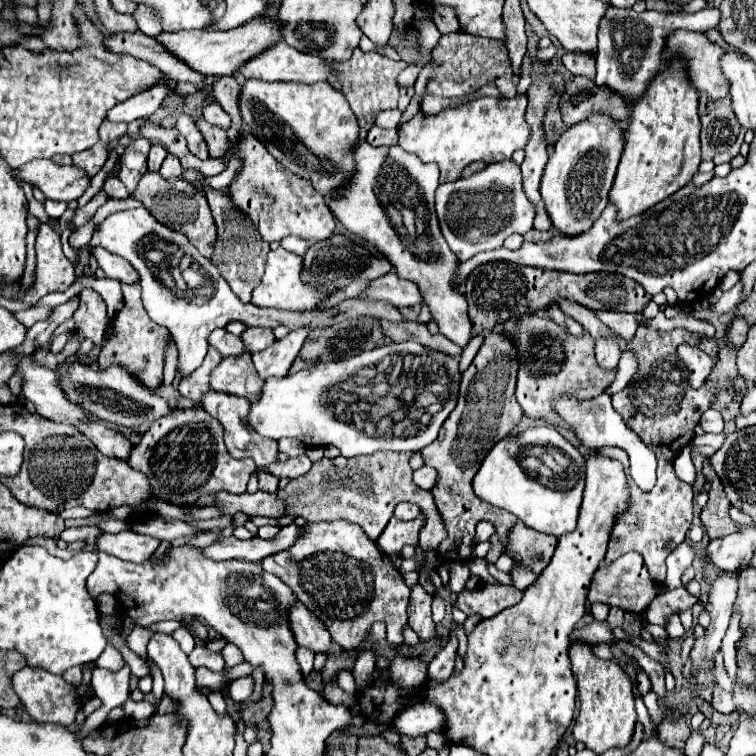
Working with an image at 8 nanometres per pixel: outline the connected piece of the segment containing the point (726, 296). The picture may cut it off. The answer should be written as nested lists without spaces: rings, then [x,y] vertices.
[[[738,282],[732,290],[724,292],[724,294],[720,296],[720,300],[718,300],[716,304],[712,304],[712,306],[710,306],[710,310],[712,310],[712,312],[716,312],[716,314],[730,312],[730,310],[738,304],[738,300],[740,300],[740,298],[742,298],[742,284]]]

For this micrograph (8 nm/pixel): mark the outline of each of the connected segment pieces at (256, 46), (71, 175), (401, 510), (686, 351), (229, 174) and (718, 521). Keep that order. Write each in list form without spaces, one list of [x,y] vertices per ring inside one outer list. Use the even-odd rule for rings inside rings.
[[[254,18],[234,30],[178,30],[178,32],[160,32],[154,36],[170,54],[176,54],[182,62],[192,66],[192,70],[204,76],[226,76],[232,74],[246,60],[254,58],[268,46],[274,46],[280,40],[280,26],[270,18]]]
[[[50,160],[28,162],[18,172],[22,180],[40,188],[50,200],[78,200],[90,186],[90,176],[84,170],[72,166],[58,166]]]
[[[400,502],[398,506],[396,506],[396,518],[400,518],[400,520],[412,520],[412,518],[416,518],[416,514],[420,512],[420,508],[416,506],[416,504],[412,504],[412,502]]]
[[[680,344],[676,348],[676,354],[678,354],[678,358],[682,360],[682,364],[684,364],[686,372],[688,372],[688,384],[692,388],[702,386],[706,382],[708,374],[712,372],[716,358],[704,354],[704,350],[698,350],[698,348],[690,346],[690,344]]]
[[[232,158],[232,164],[228,164],[228,168],[222,174],[212,176],[212,178],[204,178],[204,184],[210,182],[212,188],[226,188],[226,186],[230,186],[232,178],[236,176],[236,170],[240,170],[240,158]]]
[[[704,462],[702,472],[706,476],[706,482],[710,484],[708,504],[706,504],[706,508],[702,508],[702,514],[700,514],[700,520],[702,520],[706,534],[710,536],[710,540],[714,540],[714,538],[722,538],[722,536],[728,536],[732,532],[738,532],[738,524],[732,522],[732,518],[728,514],[730,508],[728,508],[724,484],[716,476],[716,472],[710,468],[708,462]]]

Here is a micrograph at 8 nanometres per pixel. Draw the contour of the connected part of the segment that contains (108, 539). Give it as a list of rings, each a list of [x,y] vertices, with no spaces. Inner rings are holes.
[[[120,532],[120,534],[102,534],[98,538],[98,552],[108,552],[120,560],[142,564],[150,560],[158,552],[160,542],[156,538],[136,534],[136,532]]]

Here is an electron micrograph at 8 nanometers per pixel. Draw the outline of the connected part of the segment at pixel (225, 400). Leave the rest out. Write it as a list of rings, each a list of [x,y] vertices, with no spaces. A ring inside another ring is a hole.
[[[208,392],[208,394],[204,394],[202,404],[214,418],[218,418],[222,422],[226,448],[228,448],[232,458],[252,458],[258,468],[278,462],[278,442],[256,434],[256,430],[252,430],[252,426],[248,426],[248,406],[250,406],[250,402],[246,398],[232,396],[232,394],[222,394],[222,392]]]

